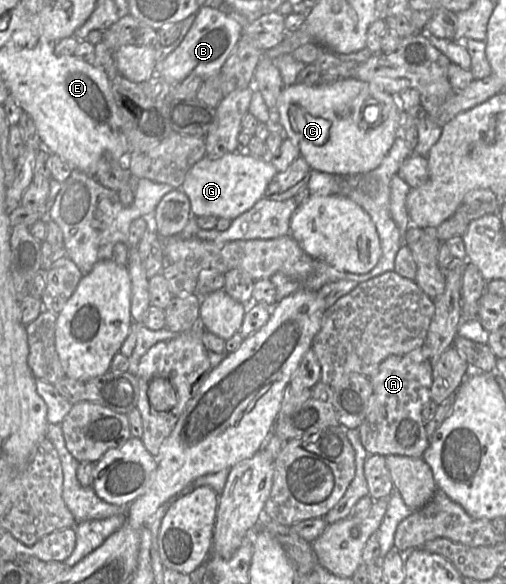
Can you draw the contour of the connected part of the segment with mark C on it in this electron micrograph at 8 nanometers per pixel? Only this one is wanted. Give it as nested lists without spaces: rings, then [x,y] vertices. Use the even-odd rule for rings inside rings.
[[[356,77],[339,79],[327,86],[301,83],[285,86],[277,109],[287,139],[299,148],[310,168],[338,176],[353,176],[376,169],[394,143],[401,119],[401,111],[391,94]],[[369,99],[379,106],[376,124],[375,110],[369,118],[369,108],[363,113],[363,106]]]

